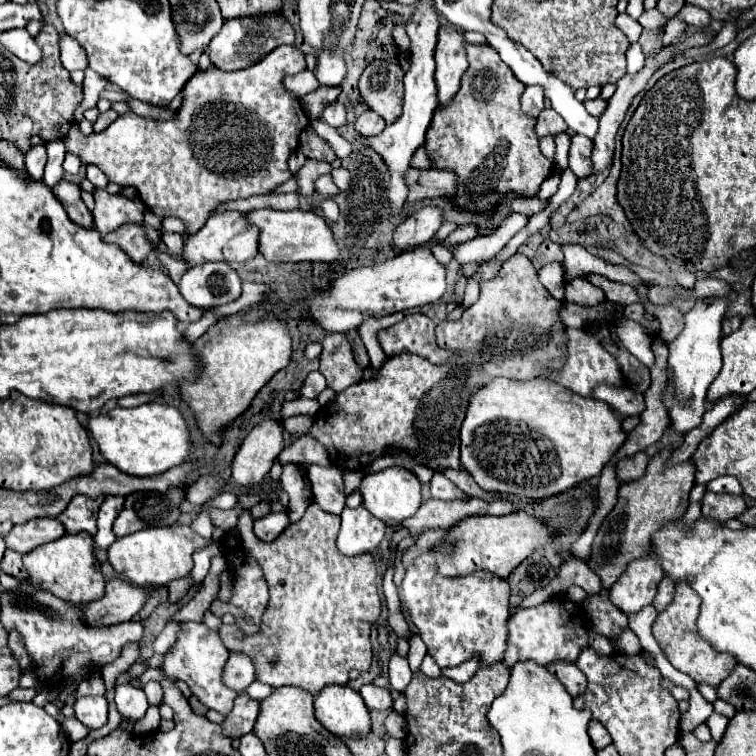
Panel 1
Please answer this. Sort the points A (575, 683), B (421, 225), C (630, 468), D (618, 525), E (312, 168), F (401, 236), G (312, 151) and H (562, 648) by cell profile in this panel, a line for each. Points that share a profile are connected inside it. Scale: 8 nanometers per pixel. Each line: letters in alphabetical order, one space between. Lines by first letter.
A
B F
C
D
E
G
H

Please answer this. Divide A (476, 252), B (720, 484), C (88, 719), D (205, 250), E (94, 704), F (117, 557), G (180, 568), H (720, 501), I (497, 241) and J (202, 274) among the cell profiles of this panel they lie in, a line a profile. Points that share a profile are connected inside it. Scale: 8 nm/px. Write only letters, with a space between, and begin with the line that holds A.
A I
B
C E
D
F G
H
J

